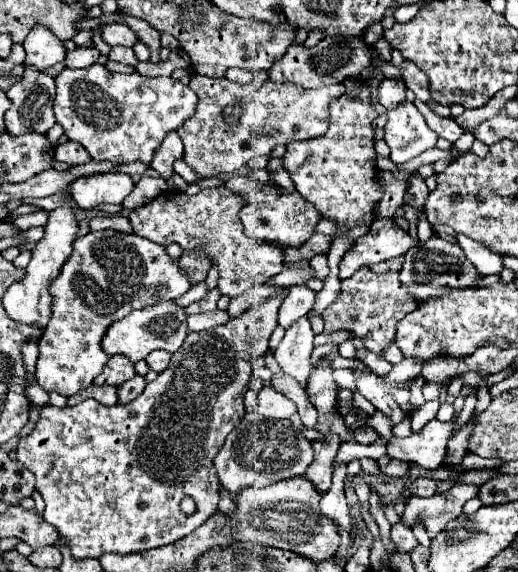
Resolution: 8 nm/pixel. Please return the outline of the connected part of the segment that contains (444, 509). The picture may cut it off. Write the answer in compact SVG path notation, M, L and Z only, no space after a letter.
M454 485L450 491L442 495L432 495L432 497L410 497L406 501L406 511L402 515L402 521L412 527L414 521L422 519L426 523L428 537L434 539L452 519L462 515L462 507L468 499L478 495L476 485Z

